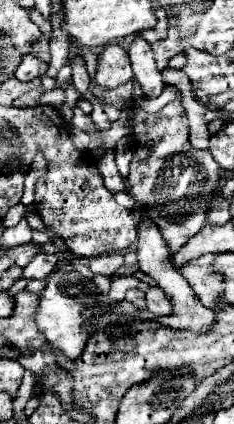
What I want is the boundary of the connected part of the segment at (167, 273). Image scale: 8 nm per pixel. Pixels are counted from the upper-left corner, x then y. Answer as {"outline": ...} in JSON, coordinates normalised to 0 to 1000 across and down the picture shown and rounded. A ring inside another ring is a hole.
{"outline":[[[603,514],[603,524],[594,524],[585,604],[594,604],[603,642],[637,646],[739,712],[739,743],[679,748],[667,755],[692,767],[756,774],[756,778],[799,778],[799,783],[833,783],[833,788],[893,783],[910,774],[910,764],[919,764],[919,736],[876,726],[842,708],[842,693],[816,684],[808,665],[731,627],[731,618],[722,618],[722,585],[705,585],[705,566],[688,566],[688,542],[671,538],[671,528],[654,528],[645,514]]]}

